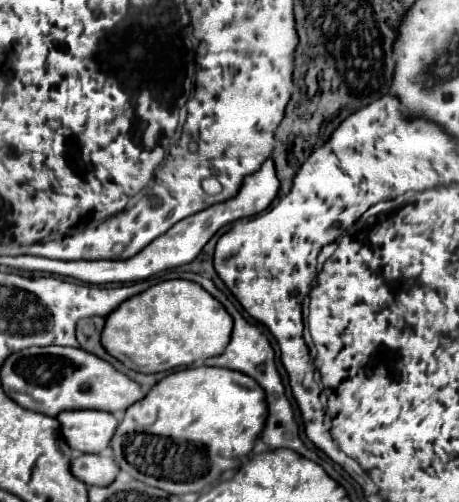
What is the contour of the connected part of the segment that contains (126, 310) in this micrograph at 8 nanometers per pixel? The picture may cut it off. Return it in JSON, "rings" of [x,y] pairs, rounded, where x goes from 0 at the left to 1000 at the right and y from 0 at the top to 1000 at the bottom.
{"rings":[[[370,556],[275,596],[235,627],[222,687],[266,727],[301,743],[344,743],[405,731],[488,703],[505,667],[505,631],[449,584],[444,572],[401,556]]]}

